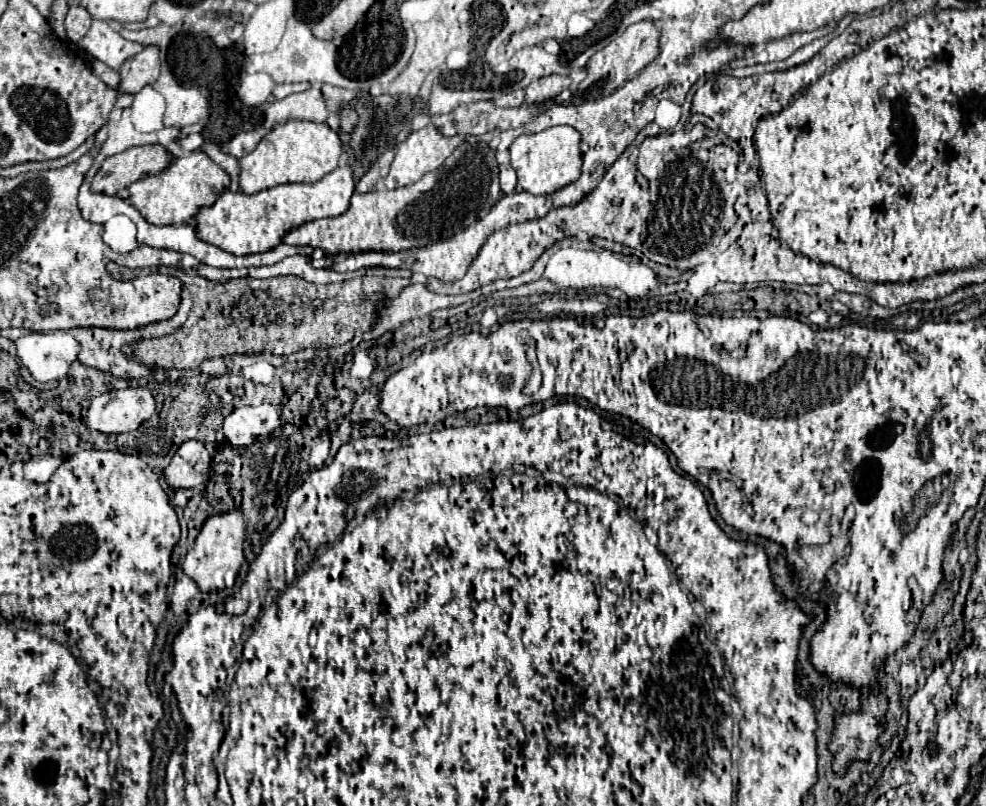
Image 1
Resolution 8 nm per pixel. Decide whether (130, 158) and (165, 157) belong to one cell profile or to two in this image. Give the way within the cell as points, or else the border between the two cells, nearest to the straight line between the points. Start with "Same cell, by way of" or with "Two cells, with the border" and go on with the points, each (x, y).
Same cell, by way of (133, 152)

